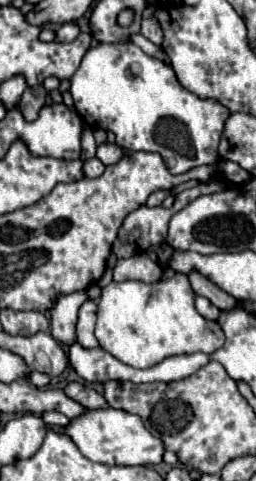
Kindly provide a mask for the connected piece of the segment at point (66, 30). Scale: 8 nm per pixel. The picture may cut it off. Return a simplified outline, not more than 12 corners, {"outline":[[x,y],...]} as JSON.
{"outline":[[64,23],[56,29],[54,41],[68,43],[80,33],[76,23]]}

